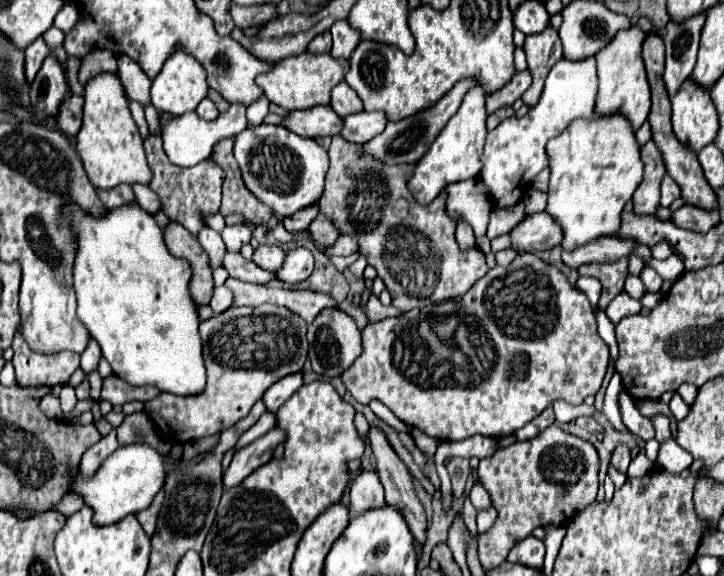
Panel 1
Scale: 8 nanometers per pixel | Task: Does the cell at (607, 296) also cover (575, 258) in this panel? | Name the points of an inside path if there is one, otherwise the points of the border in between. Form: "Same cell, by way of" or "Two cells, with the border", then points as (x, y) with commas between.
Two cells, with the border (578, 270), (584, 264), (613, 262), (629, 257)

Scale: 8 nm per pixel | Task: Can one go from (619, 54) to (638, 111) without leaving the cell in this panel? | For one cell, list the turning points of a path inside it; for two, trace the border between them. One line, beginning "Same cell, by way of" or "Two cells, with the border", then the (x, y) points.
Same cell, by way of (636, 111)

